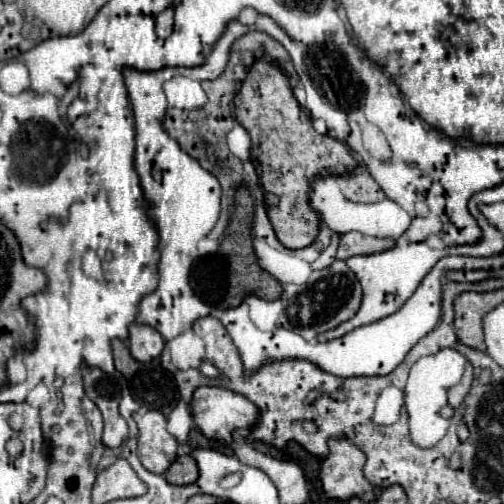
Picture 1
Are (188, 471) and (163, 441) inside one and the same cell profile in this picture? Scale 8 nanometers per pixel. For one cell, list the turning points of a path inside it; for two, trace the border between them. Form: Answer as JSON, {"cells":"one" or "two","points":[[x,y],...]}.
{"cells":"two","points":[[164,475],[168,471],[168,468],[171,468],[171,465],[176,461],[176,458],[181,453]]}

